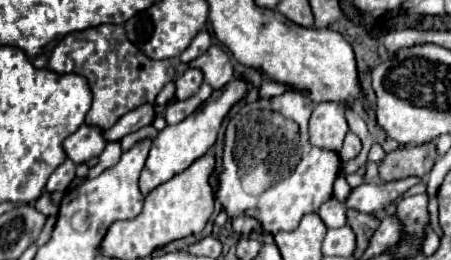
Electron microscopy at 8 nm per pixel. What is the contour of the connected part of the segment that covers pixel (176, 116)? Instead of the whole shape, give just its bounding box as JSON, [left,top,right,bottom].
[164,84,210,124]

